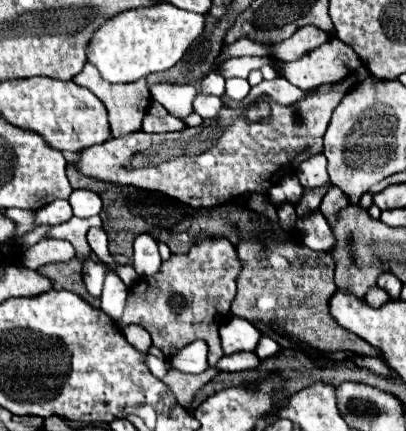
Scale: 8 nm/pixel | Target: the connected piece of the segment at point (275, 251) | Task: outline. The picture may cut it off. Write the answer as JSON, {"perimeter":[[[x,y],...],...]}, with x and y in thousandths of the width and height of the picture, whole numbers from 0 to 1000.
{"perimeter":[[[653,552],[648,561],[628,557],[594,557],[584,566],[584,589],[594,603],[594,636],[584,645],[584,687],[569,705],[569,729],[613,742],[618,752],[648,747],[658,761],[667,752],[687,752],[697,775],[732,784],[746,798],[761,798],[766,807],[781,807],[791,817],[874,817],[894,826],[933,826],[924,803],[909,803],[894,784],[879,784],[879,775],[850,766],[845,756],[830,756],[820,747],[820,733],[810,729],[810,691],[825,682],[825,608],[810,585],[771,585],[741,561],[682,561],[672,552]]]}

